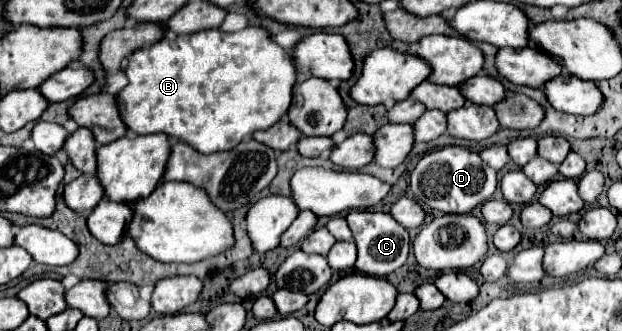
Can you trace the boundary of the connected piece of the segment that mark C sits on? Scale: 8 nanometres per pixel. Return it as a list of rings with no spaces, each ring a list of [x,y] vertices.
[[[351,210],[347,214],[347,222],[353,230],[353,238],[359,250],[355,268],[363,274],[369,276],[379,276],[385,278],[387,274],[391,274],[393,270],[401,268],[407,262],[409,256],[409,230],[403,228],[401,224],[397,224],[395,218],[391,218],[391,214],[385,212],[371,212],[371,210]]]

